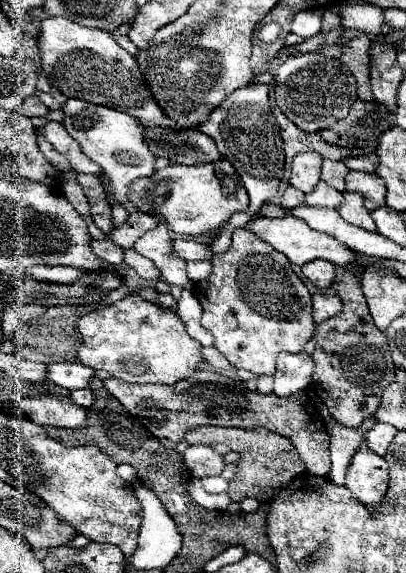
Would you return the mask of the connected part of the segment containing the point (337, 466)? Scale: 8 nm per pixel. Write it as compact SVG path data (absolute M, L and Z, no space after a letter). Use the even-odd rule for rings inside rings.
M337 429L329 431L329 437L331 437L331 459L333 459L329 481L333 481L333 485L345 485L345 471L349 467L349 459L359 449L363 435L349 429Z

